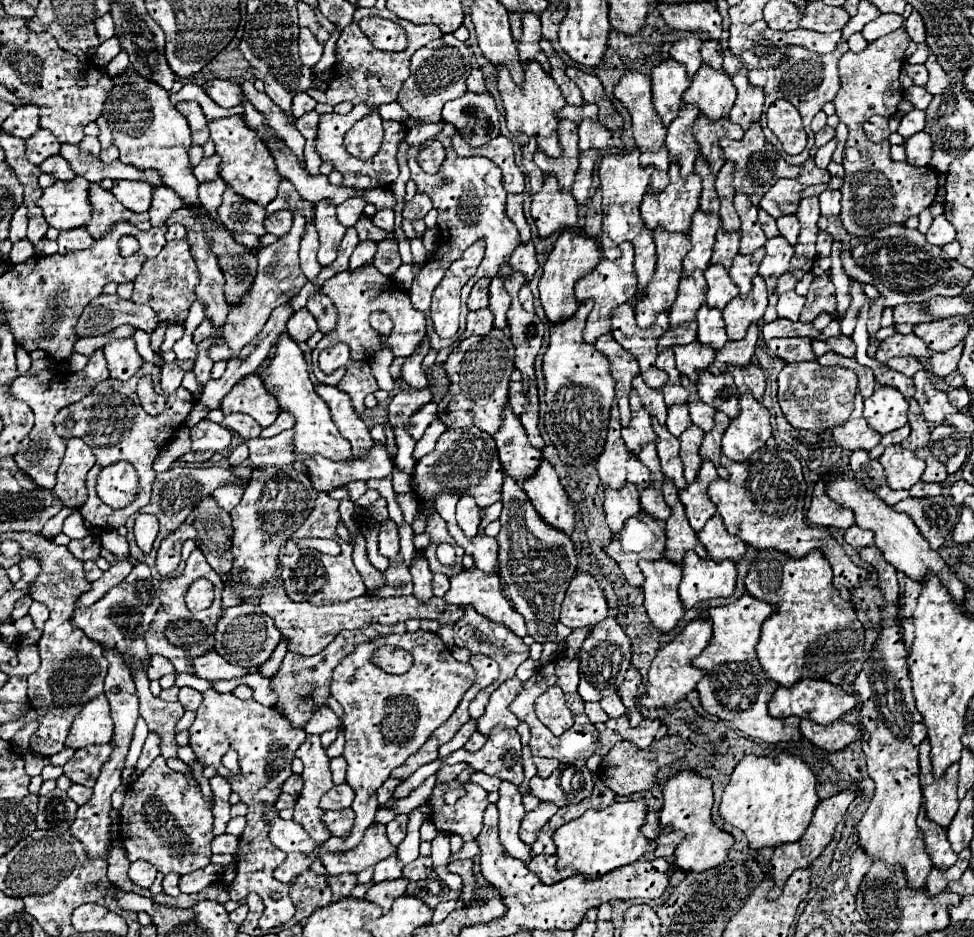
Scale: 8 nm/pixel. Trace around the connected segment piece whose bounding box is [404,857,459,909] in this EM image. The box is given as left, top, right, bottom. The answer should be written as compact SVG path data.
M418 857L404 867L404 877L410 881L408 895L422 899L428 907L434 909L440 901L457 900L459 896L436 877L430 863L430 857Z

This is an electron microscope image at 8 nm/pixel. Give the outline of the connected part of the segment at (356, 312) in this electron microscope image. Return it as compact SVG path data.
M364 265L360 267L360 271L344 271L344 273L338 273L336 277L328 279L322 289L320 289L324 295L330 297L330 301L334 303L336 307L336 313L338 313L338 325L332 333L324 335L324 339L318 343L318 347L312 351L312 373L316 375L318 383L324 383L324 385L338 385L340 379L344 377L346 373L346 367L340 367L338 371L334 371L332 375L324 375L318 367L318 355L320 351L328 349L328 347L334 347L338 343L346 343L350 347L350 357L352 361L368 361L382 345L380 345L380 337L378 333L370 327L368 323L368 317L370 313L374 311L384 311L390 315L390 319L394 321L394 331L392 335L386 339L386 345L394 351L396 357L408 357L414 353L414 349L418 347L418 343L424 339L426 335L426 317L416 311L408 299L408 293L402 291L398 285L390 285L390 279L384 277L374 265Z

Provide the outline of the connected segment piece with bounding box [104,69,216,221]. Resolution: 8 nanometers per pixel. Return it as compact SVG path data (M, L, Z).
M130 69L124 75L114 77L114 83L116 87L108 97L110 101L104 107L104 115L112 129L112 143L120 151L120 161L126 165L134 165L140 171L146 171L146 169L158 171L162 185L174 189L182 199L184 207L196 209L198 221L216 219L216 213L202 211L202 205L196 193L198 181L192 175L190 157L188 157L188 147L192 145L188 121L170 103L168 93L160 89L156 83L142 79Z

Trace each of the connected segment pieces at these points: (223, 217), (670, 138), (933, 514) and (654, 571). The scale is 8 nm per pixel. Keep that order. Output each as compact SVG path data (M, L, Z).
M230 187L224 191L222 205L218 209L218 219L224 223L228 231L234 233L254 233L262 237L264 231L264 219L266 209L236 195Z
M684 103L680 107L678 117L668 125L666 147L670 157L678 157L680 175L690 175L694 171L694 157L698 155L698 143L692 133L692 125L698 117L698 107L692 103Z
M942 495L930 499L908 497L896 503L894 509L912 517L914 525L928 539L932 549L944 545L948 533L954 529L958 519L958 509L952 503L952 497L942 497Z
M640 561L644 573L644 607L660 631L672 631L684 615L684 605L678 597L678 585L682 579L682 567L668 561Z

